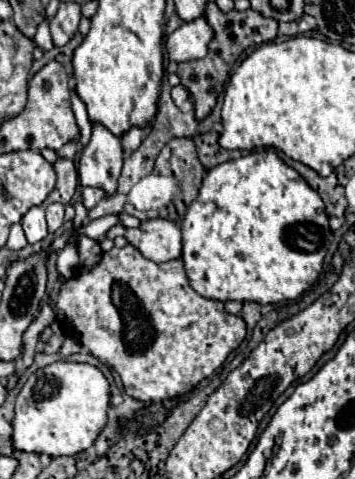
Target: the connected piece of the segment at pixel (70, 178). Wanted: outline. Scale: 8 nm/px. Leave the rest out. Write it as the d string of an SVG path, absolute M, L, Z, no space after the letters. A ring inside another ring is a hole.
M59 159L59 161L55 161L53 167L57 173L57 185L55 185L53 195L47 199L47 203L59 201L59 203L67 205L67 203L71 203L71 197L77 187L77 169L71 159Z

